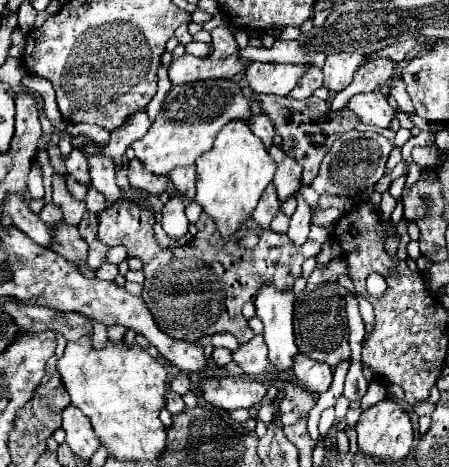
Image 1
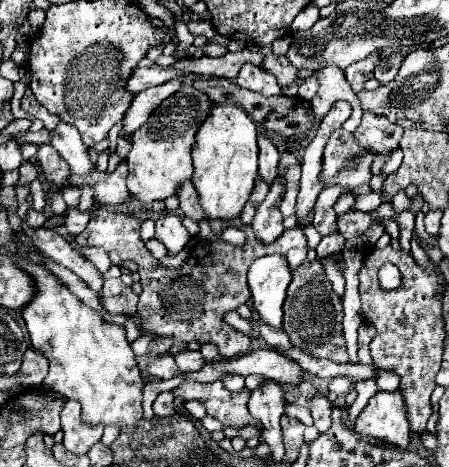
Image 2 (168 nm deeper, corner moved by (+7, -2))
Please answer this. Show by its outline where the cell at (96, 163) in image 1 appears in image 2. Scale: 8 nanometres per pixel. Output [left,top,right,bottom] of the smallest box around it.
[51,122,97,176]

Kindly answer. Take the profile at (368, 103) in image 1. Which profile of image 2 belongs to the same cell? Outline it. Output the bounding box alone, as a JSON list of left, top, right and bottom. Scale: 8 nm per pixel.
[353,112,403,154]

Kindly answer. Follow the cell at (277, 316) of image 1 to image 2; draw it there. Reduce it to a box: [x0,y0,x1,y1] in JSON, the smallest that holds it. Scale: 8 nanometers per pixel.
[249,256,291,330]

